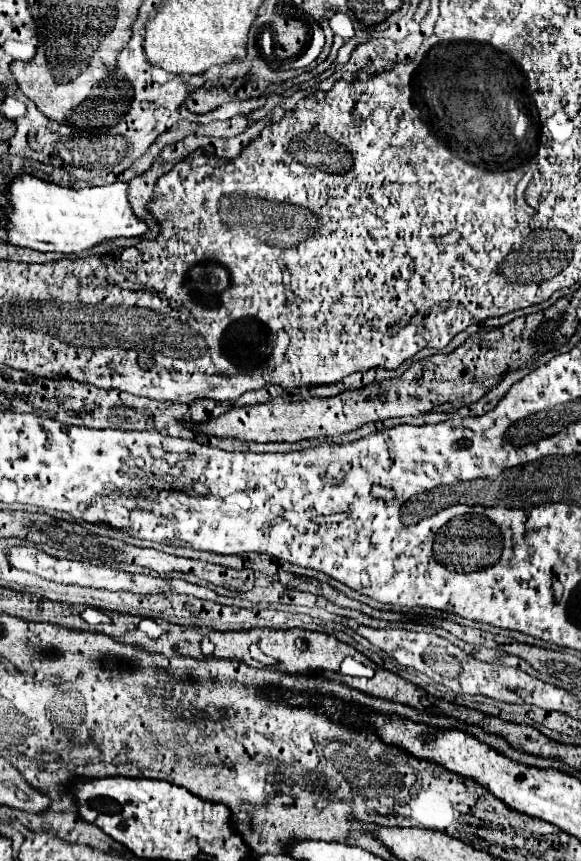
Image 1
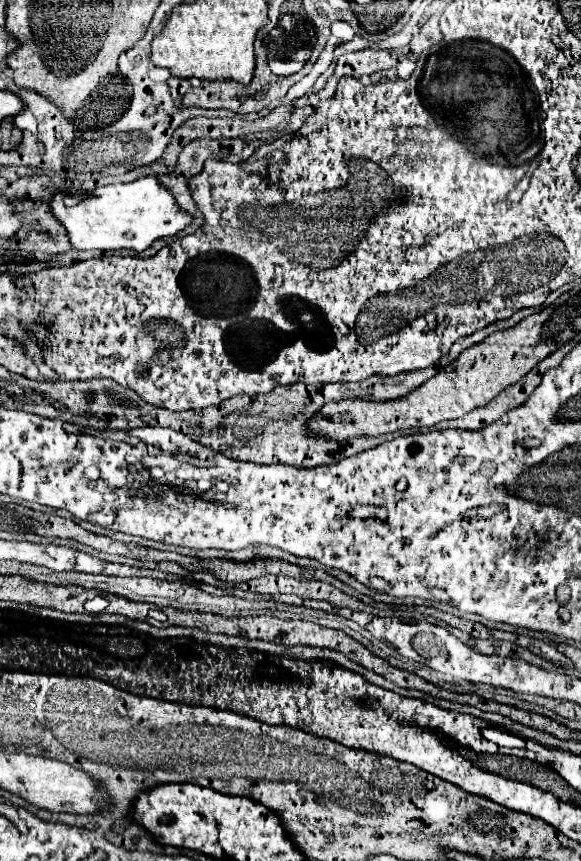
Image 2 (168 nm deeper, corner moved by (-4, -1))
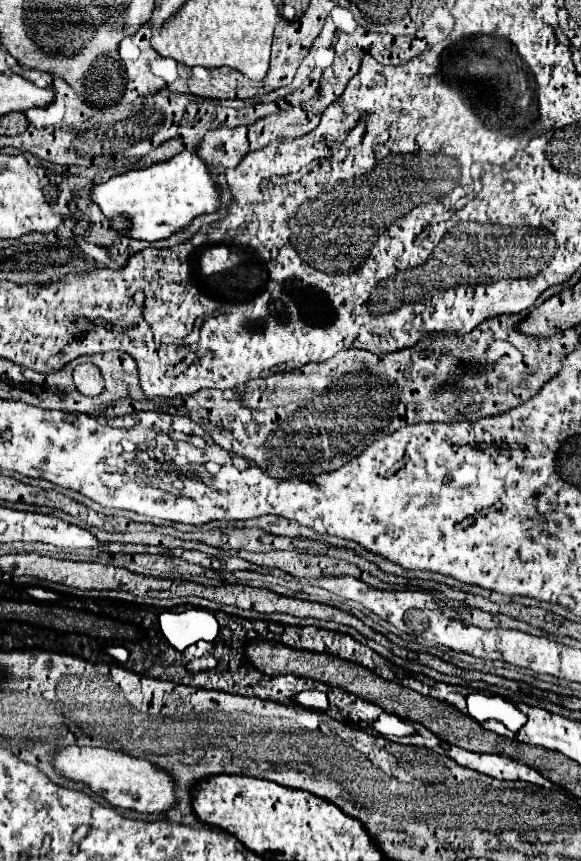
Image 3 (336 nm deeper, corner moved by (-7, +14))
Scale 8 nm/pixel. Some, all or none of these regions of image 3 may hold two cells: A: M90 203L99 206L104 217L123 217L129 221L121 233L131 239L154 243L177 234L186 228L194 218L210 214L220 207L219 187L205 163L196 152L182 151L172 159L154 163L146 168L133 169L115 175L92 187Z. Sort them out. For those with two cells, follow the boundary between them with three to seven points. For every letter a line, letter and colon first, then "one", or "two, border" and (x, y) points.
A: one

